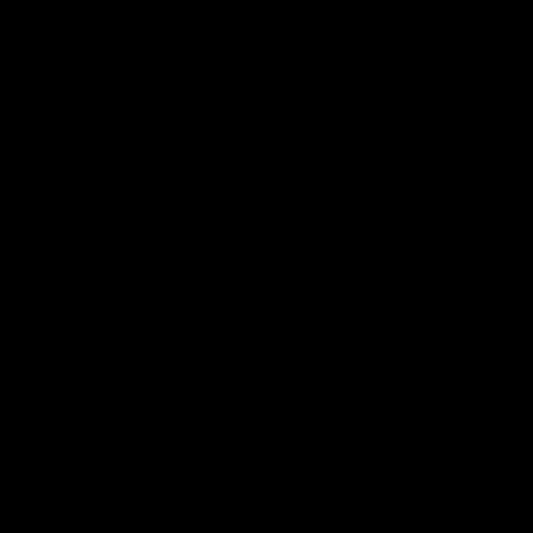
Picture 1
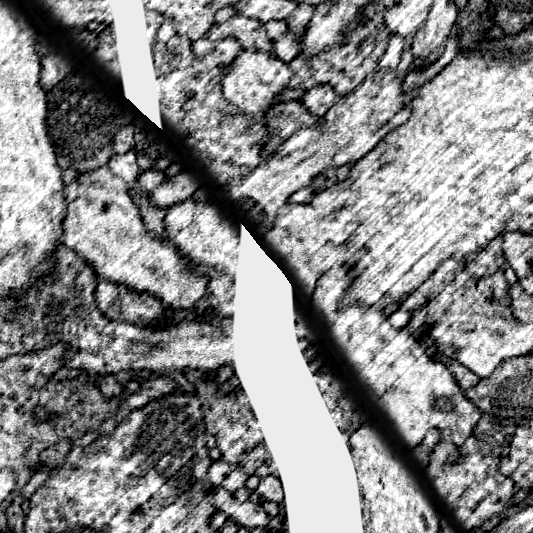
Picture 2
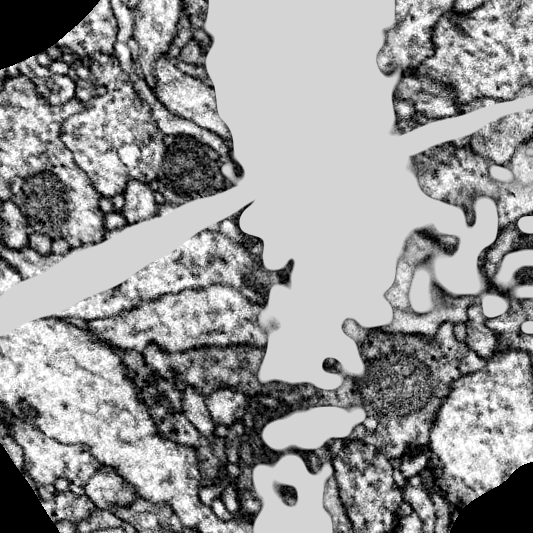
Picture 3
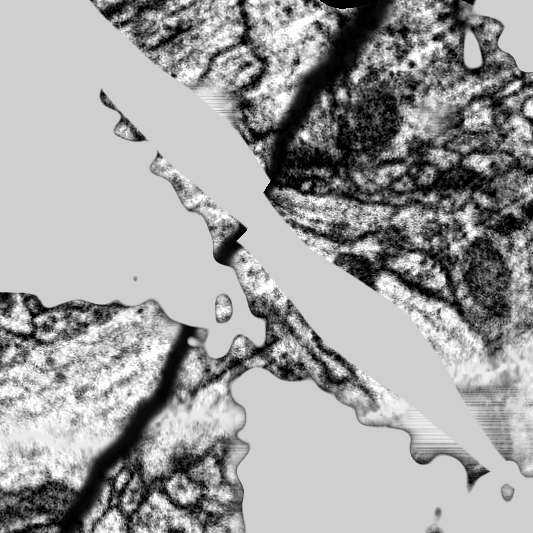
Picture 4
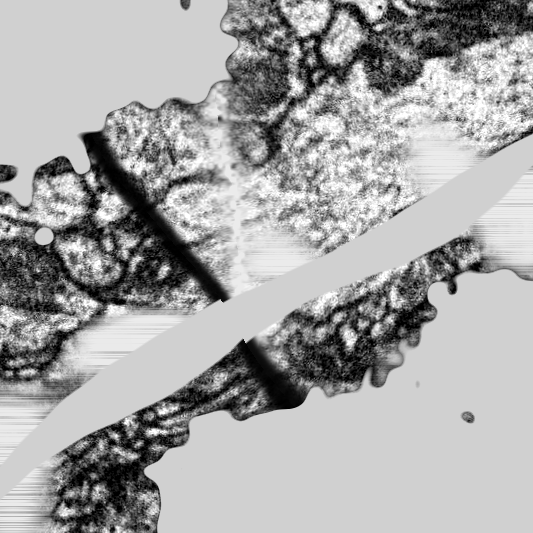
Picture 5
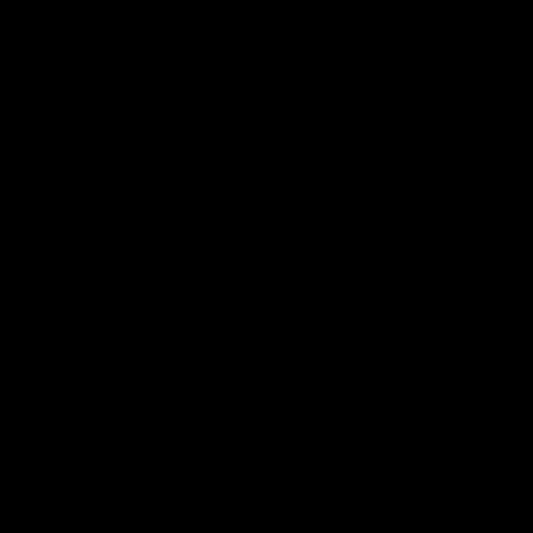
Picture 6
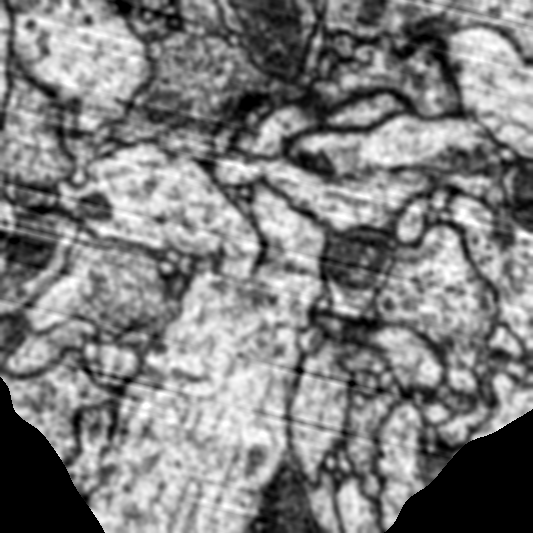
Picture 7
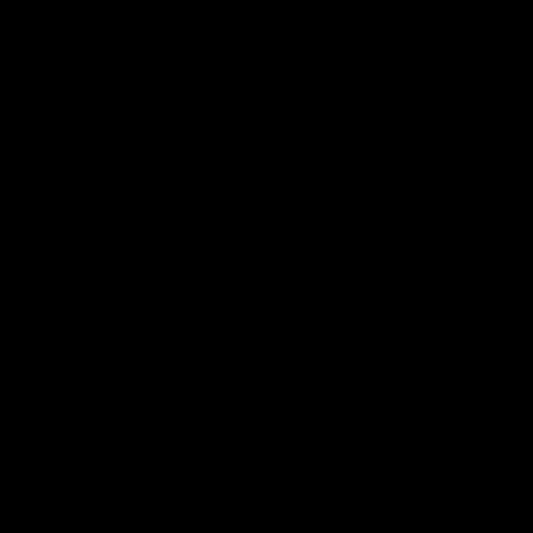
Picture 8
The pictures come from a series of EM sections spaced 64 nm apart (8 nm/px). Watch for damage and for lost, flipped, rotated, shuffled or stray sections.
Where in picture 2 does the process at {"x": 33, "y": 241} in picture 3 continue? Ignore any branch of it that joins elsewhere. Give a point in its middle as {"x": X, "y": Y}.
{"x": 124, "y": 143}

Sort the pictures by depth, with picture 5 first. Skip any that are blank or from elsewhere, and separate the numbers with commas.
5, 4, 2, 7, 3

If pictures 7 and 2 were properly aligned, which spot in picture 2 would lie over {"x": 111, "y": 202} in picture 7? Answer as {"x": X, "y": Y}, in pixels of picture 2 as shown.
{"x": 422, "y": 396}

